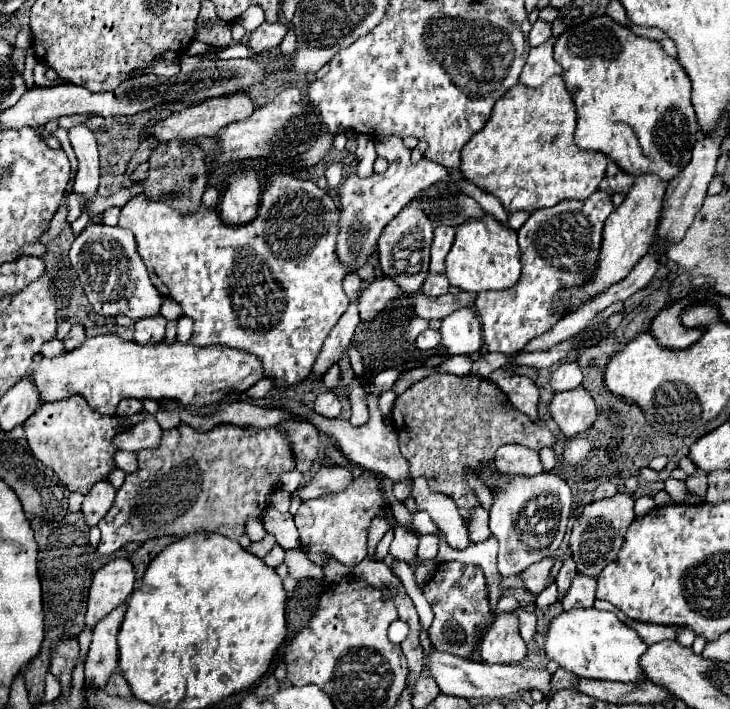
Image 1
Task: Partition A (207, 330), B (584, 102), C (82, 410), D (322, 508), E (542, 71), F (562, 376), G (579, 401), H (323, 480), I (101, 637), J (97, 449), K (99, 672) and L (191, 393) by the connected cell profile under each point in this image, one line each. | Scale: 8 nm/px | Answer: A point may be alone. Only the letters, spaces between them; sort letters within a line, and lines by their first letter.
A
B
C J
D
E
F
G
H
I K
L

